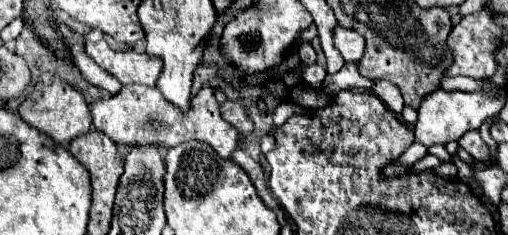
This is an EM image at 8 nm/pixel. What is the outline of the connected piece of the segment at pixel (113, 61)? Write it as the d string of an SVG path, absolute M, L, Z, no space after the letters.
M104 40L86 42L88 56L102 66L108 74L116 76L124 86L126 84L146 84L156 86L156 80L162 72L162 62L148 54L140 52L114 52Z

